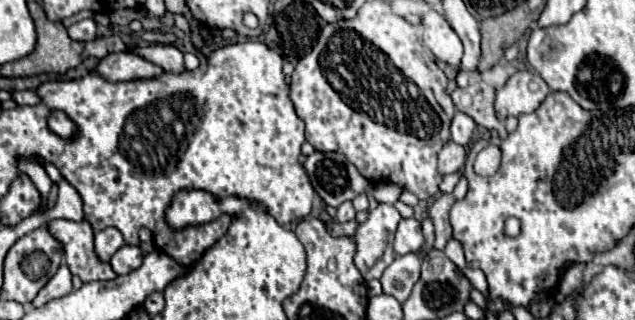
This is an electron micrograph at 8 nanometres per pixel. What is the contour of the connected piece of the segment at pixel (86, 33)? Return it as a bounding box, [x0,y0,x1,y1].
[68,19,96,41]

